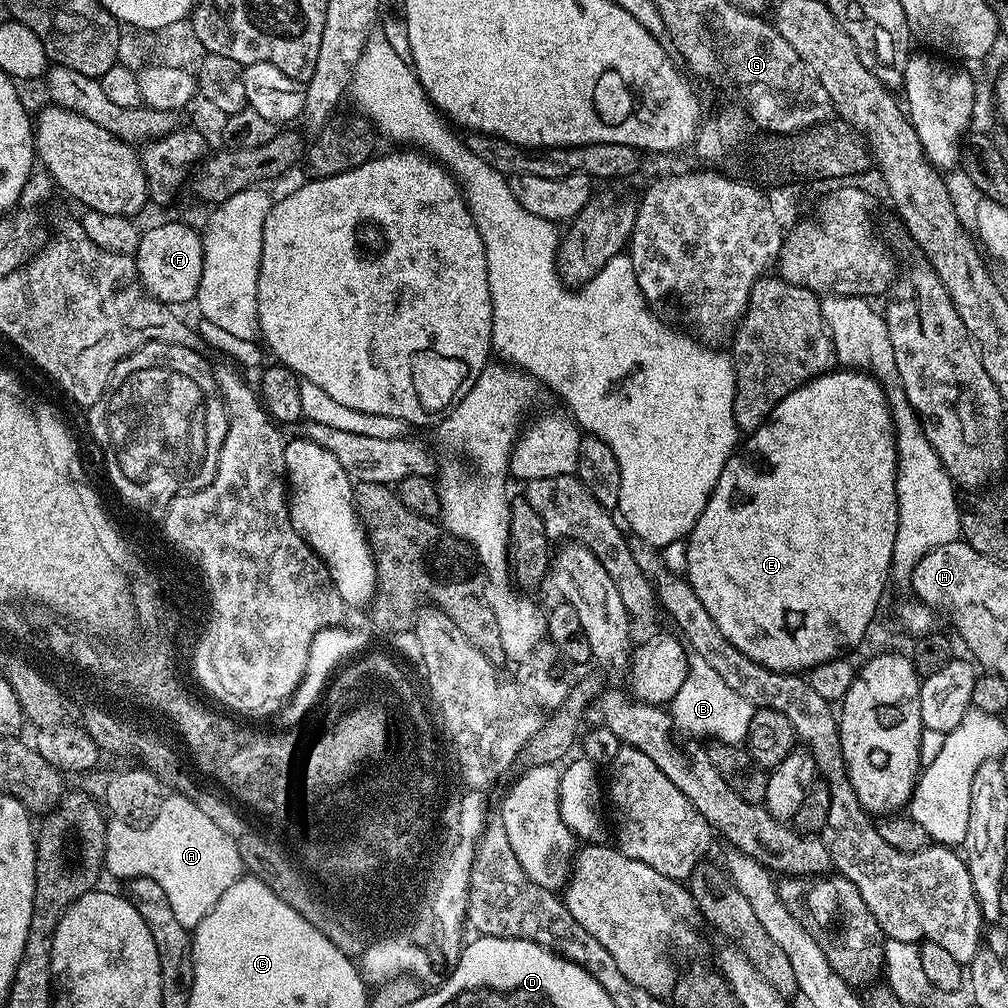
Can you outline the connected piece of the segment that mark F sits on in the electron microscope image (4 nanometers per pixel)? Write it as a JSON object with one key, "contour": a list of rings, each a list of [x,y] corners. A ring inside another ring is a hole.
{"contour":[[[156,224],[141,235],[134,259],[140,283],[148,295],[169,306],[195,301],[204,266],[204,241],[197,229],[195,232],[188,224]]]}

